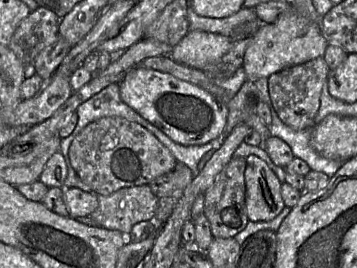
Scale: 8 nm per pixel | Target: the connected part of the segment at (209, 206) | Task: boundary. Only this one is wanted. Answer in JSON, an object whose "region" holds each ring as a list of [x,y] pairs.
{"region":[[[232,157],[204,193],[204,215],[214,238],[234,238],[249,222],[245,207],[245,168],[246,158]]]}

